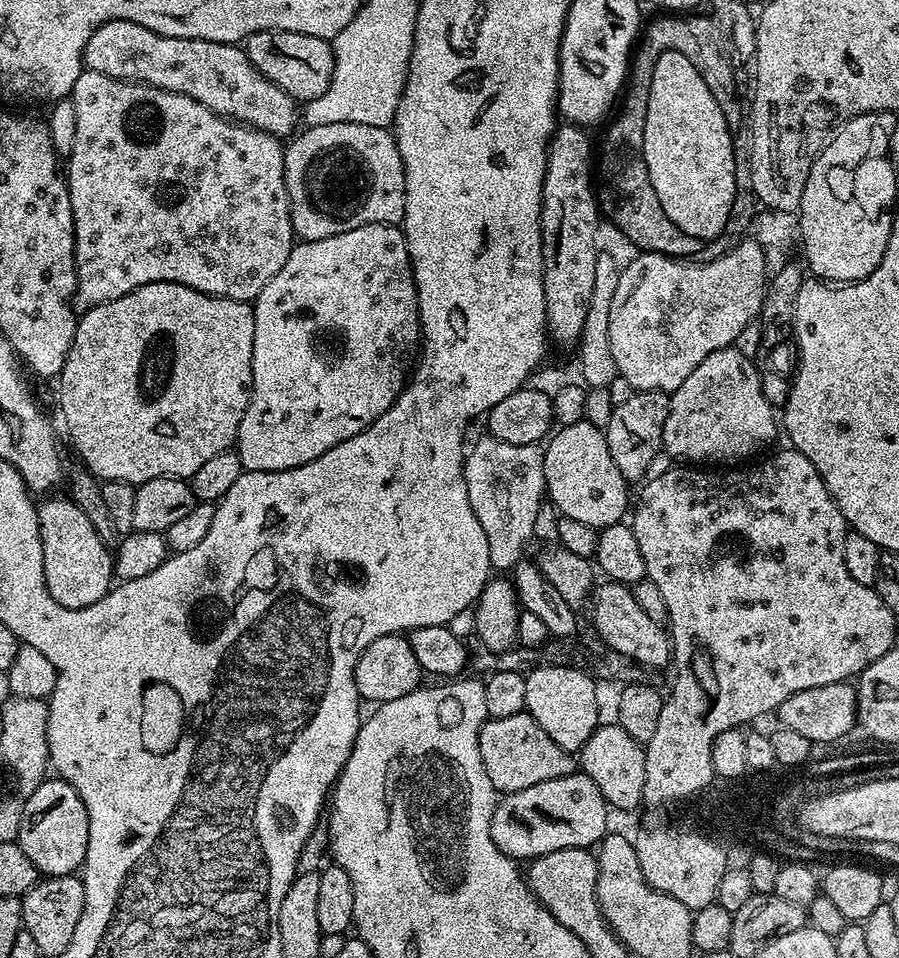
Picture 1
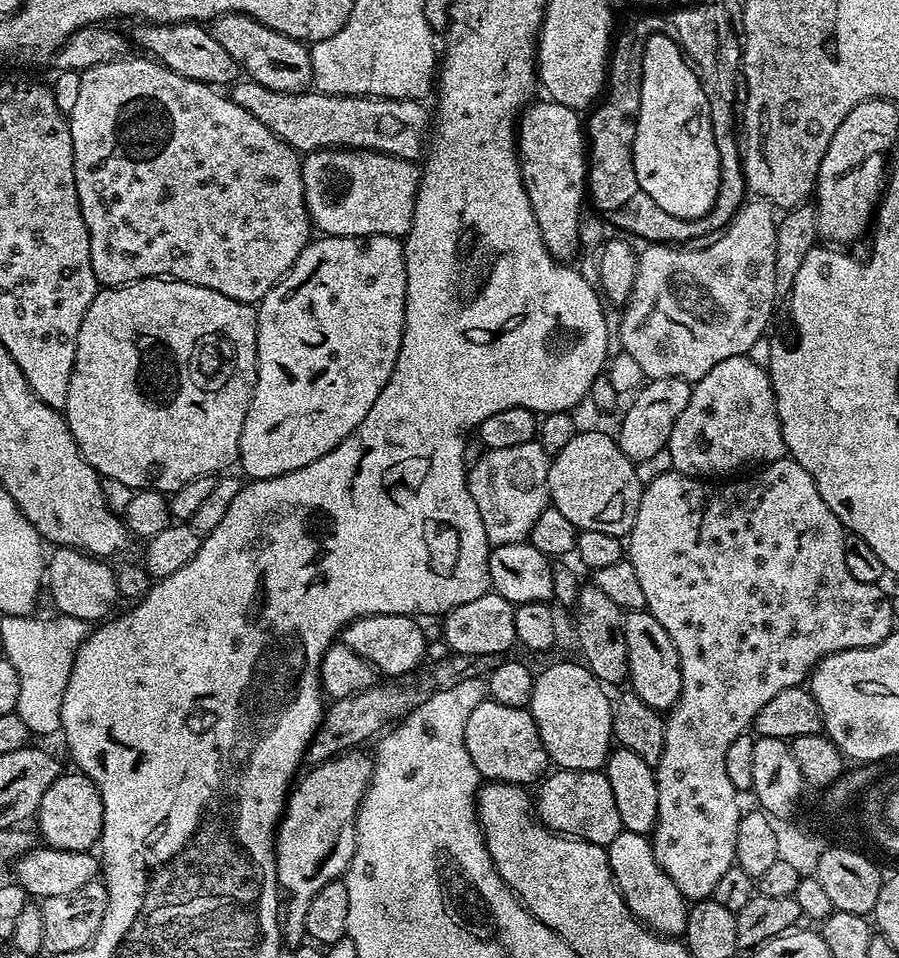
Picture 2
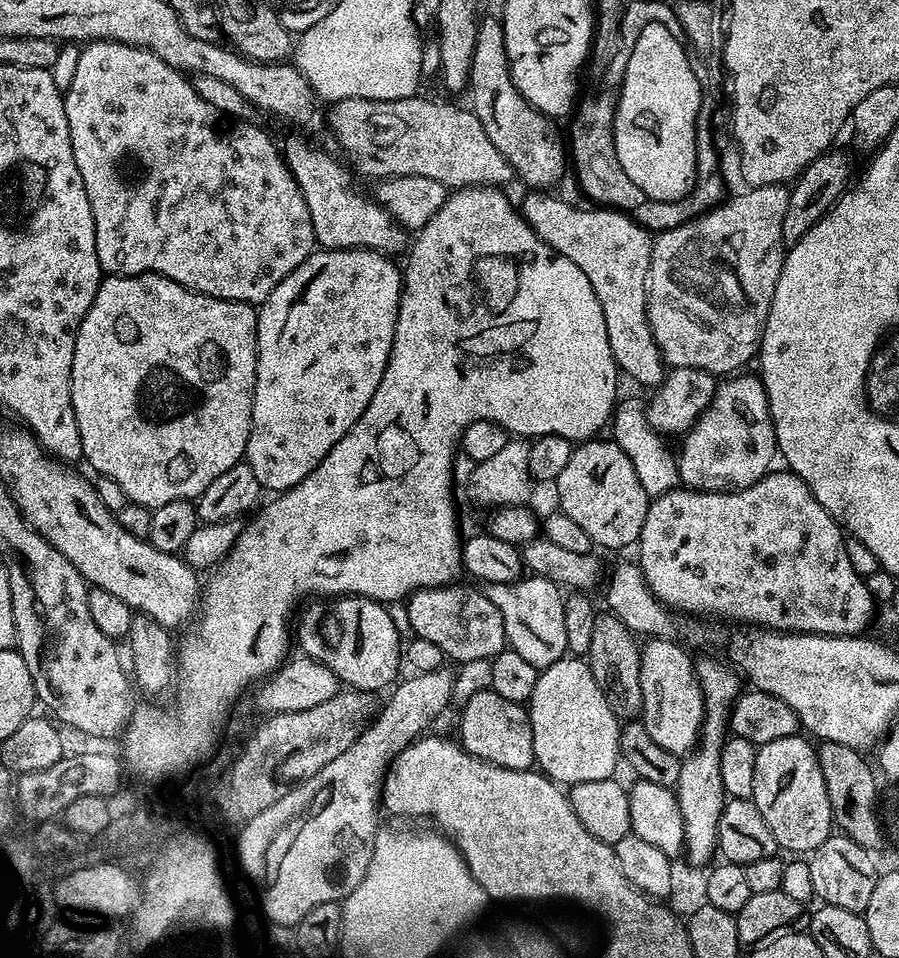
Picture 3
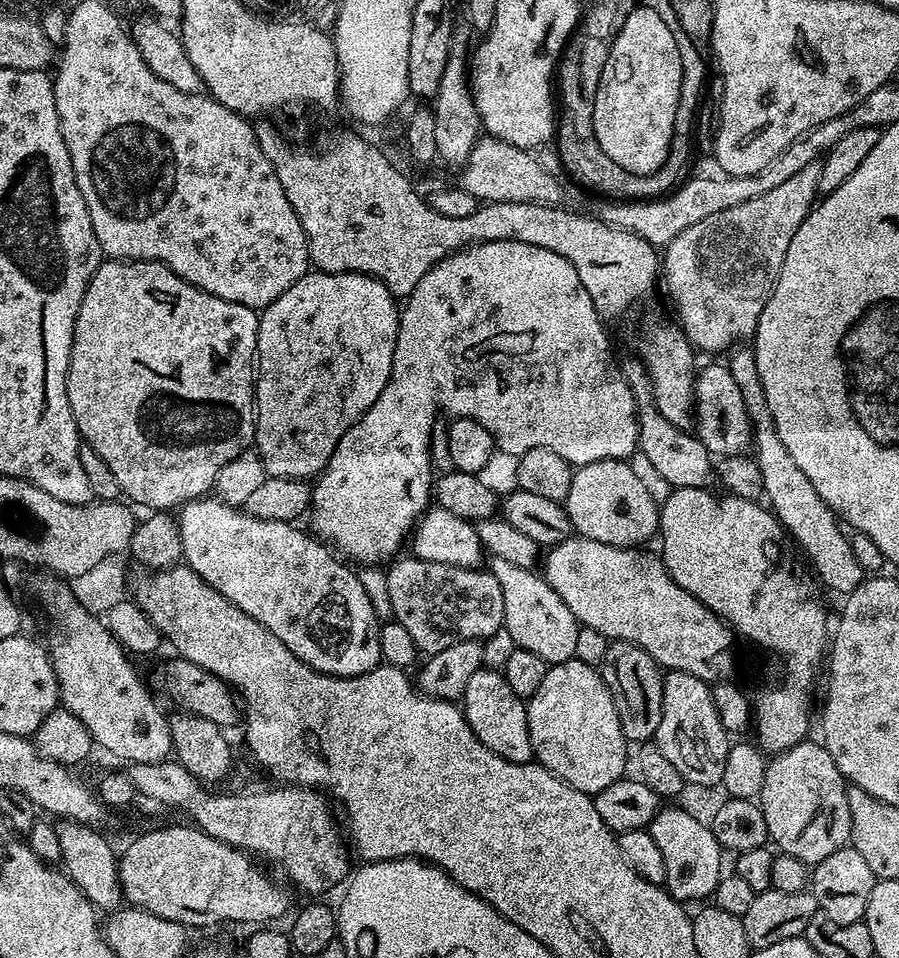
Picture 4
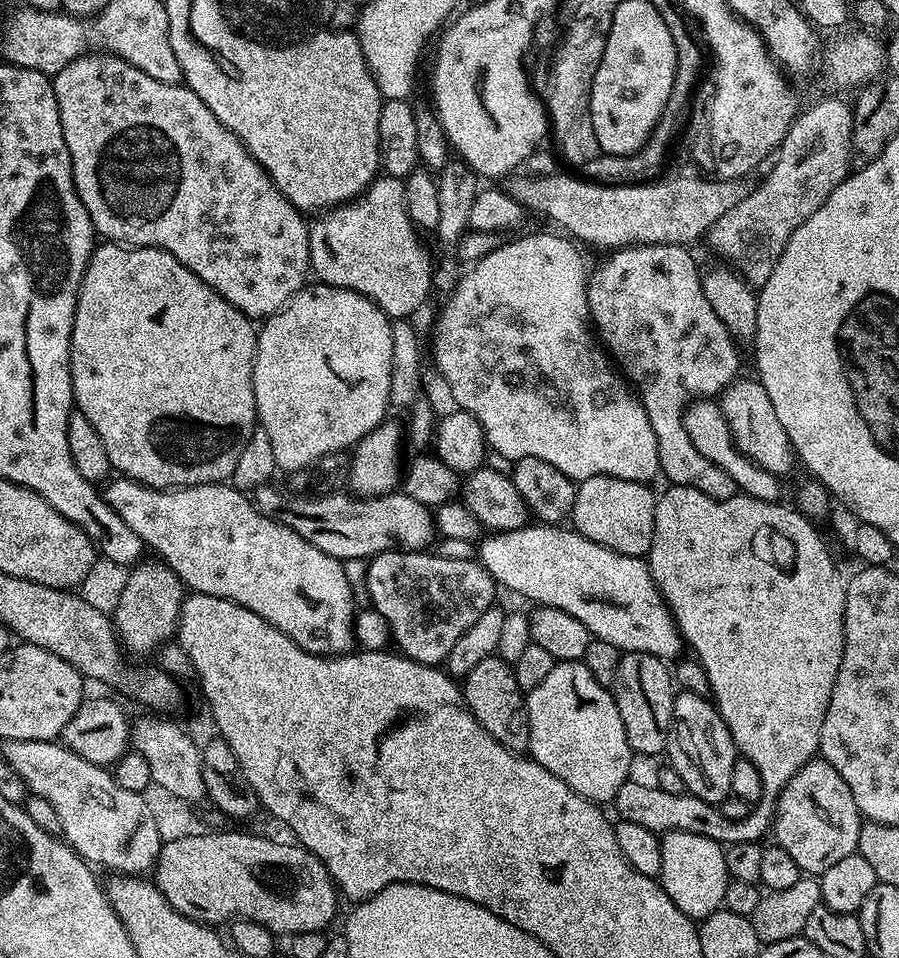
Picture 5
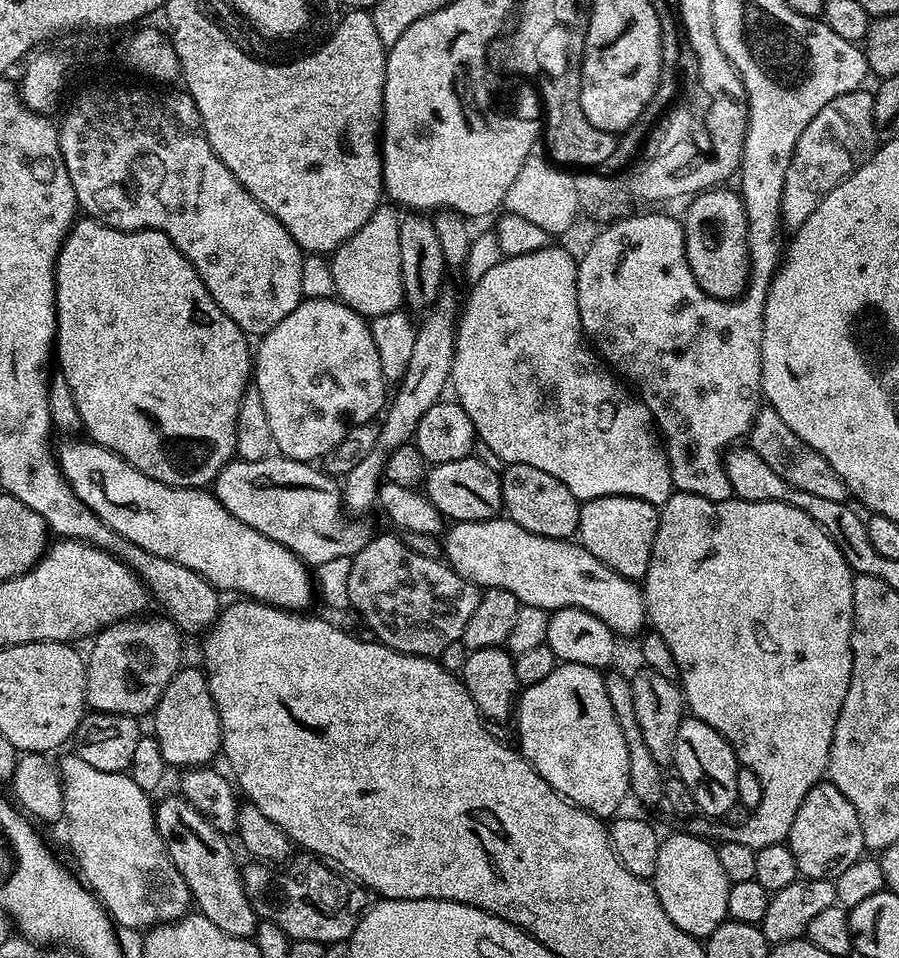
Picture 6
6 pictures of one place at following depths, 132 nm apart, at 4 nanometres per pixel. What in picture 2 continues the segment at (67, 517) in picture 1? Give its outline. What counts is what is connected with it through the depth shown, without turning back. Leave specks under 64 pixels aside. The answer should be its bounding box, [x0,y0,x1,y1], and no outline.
[46,547,121,622]

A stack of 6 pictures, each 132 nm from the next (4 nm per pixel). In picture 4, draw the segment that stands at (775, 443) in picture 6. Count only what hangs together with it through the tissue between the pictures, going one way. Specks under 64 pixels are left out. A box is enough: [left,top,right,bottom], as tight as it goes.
[694,363,754,458]

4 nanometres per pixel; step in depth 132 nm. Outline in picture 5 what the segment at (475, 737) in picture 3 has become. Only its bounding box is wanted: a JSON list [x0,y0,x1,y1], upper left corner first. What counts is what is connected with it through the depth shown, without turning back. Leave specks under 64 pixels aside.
[462,655,530,754]

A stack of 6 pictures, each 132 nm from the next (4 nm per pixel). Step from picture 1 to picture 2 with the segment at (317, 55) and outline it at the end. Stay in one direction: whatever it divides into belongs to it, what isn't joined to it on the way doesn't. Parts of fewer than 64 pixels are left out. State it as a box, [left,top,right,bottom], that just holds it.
[211,12,312,92]

